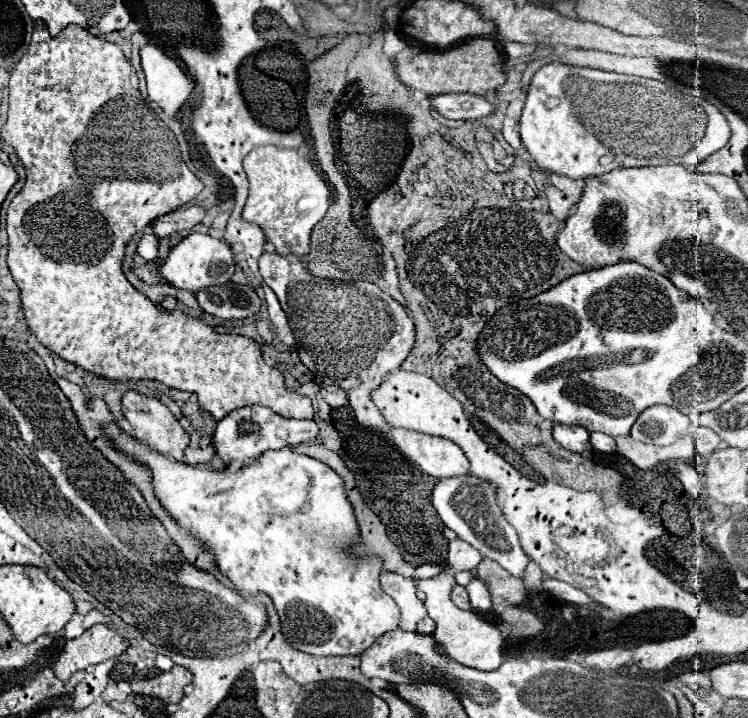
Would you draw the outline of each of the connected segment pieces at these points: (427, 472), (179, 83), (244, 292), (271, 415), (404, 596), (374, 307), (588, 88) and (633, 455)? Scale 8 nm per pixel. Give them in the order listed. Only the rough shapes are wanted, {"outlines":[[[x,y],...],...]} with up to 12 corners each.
{"outlines":[[[392,428],[402,458],[430,478],[468,474],[446,438]],[[152,42],[140,48],[150,100],[174,116],[194,82]],[[228,282],[196,292],[206,314],[240,320],[260,310],[250,286]],[[244,406],[216,424],[222,462],[310,442],[314,420]],[[382,572],[380,584],[400,608],[402,630],[426,618],[414,578]],[[260,256],[302,364],[390,426],[370,390],[416,342],[406,308],[368,280]],[[550,62],[520,138],[540,168],[694,170],[716,106],[660,80]],[[618,438],[618,452],[634,466],[650,470],[654,464],[680,458],[676,446],[648,446]]]}

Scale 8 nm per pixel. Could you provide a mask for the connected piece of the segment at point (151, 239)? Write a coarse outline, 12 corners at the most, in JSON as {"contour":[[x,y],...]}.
{"contour":[[144,234],[136,250],[144,260],[158,258],[158,238]]}

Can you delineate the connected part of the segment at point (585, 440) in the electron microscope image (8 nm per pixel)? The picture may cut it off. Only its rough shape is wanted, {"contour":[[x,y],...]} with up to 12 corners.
{"contour":[[554,424],[554,440],[576,454],[592,450],[582,426]]}

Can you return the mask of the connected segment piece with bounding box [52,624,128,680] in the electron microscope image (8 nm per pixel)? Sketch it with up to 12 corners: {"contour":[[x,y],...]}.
{"contour":[[104,624],[66,640],[52,670],[66,680],[120,656],[128,640]]}

